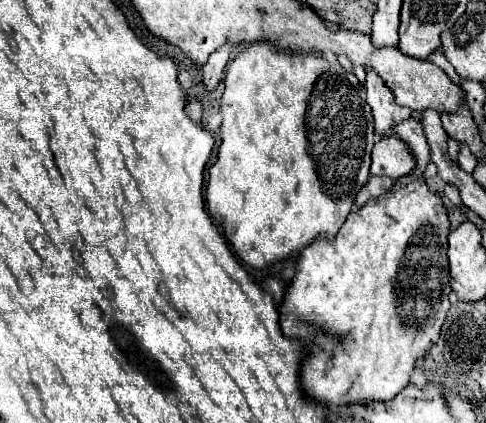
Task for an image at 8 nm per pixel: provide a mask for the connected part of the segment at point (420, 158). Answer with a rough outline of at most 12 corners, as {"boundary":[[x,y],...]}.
{"boundary":[[402,121],[394,133],[408,145],[422,177],[430,163],[430,149],[422,125]]}

